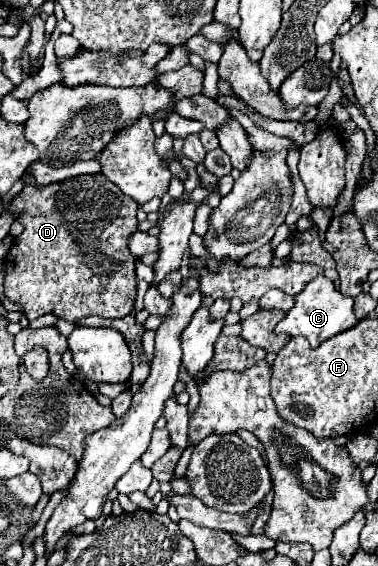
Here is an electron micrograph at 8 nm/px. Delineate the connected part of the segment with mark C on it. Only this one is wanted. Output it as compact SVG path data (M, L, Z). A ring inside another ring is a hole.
M317 276L315 280L311 280L309 286L305 286L305 290L297 294L295 300L295 306L287 312L285 320L277 324L277 334L285 332L289 336L305 336L313 348L321 346L321 342L333 338L335 334L353 328L359 322L353 312L353 298L343 296L339 290L335 290L333 282L325 276Z

